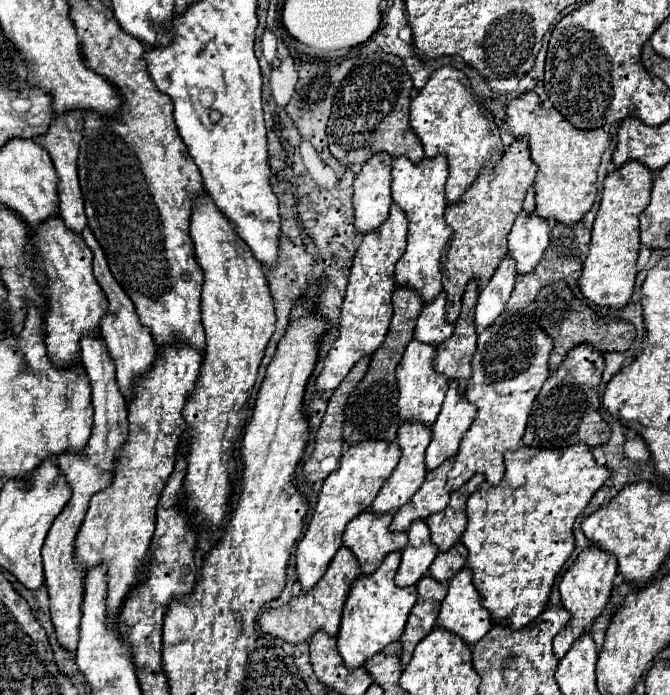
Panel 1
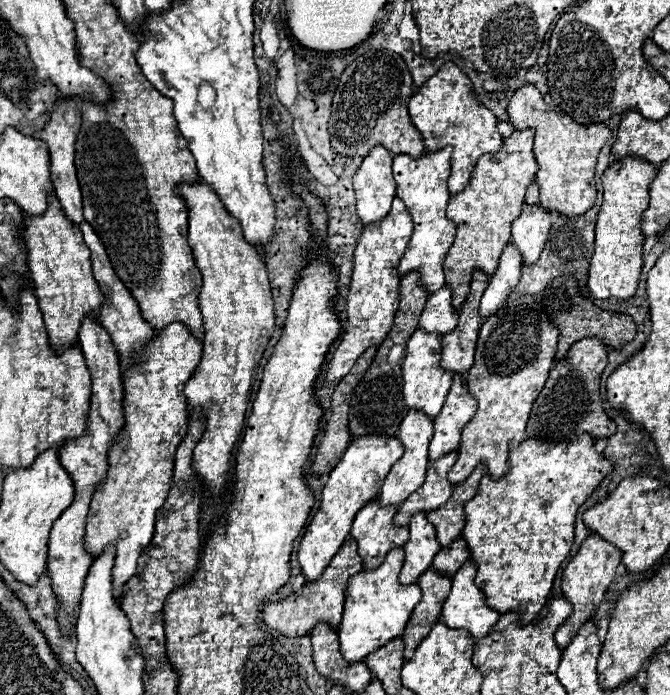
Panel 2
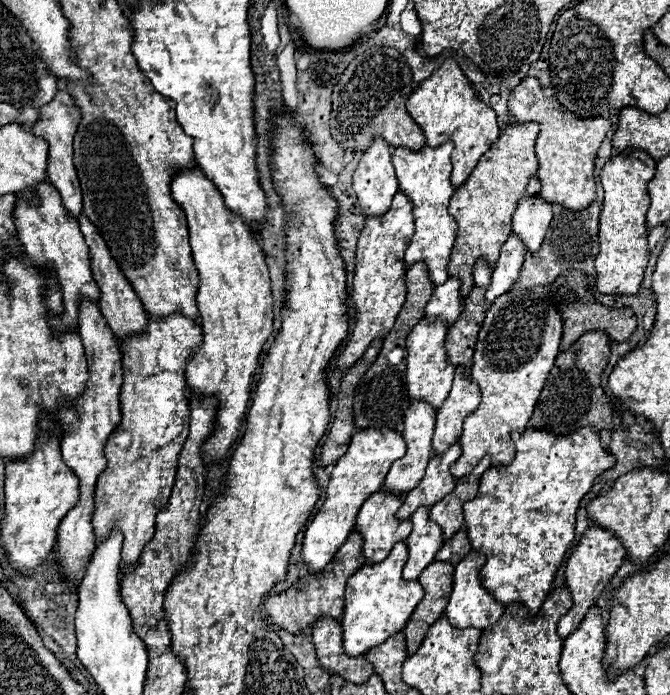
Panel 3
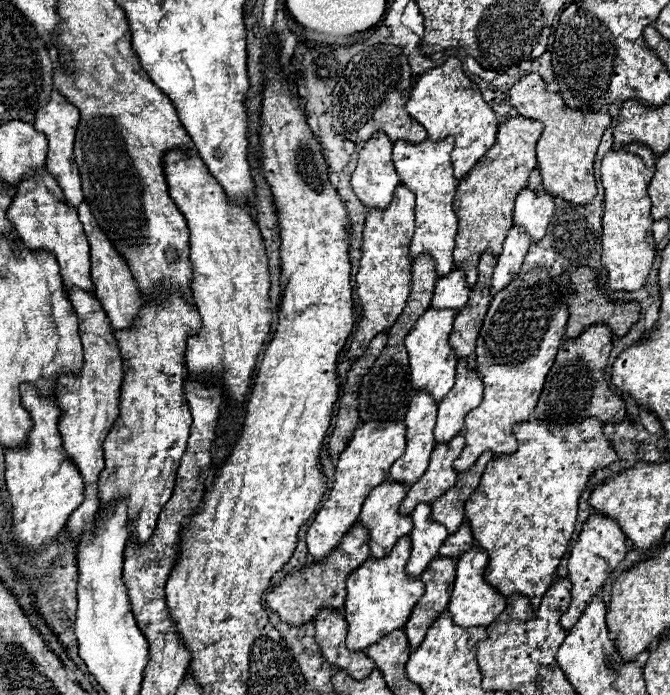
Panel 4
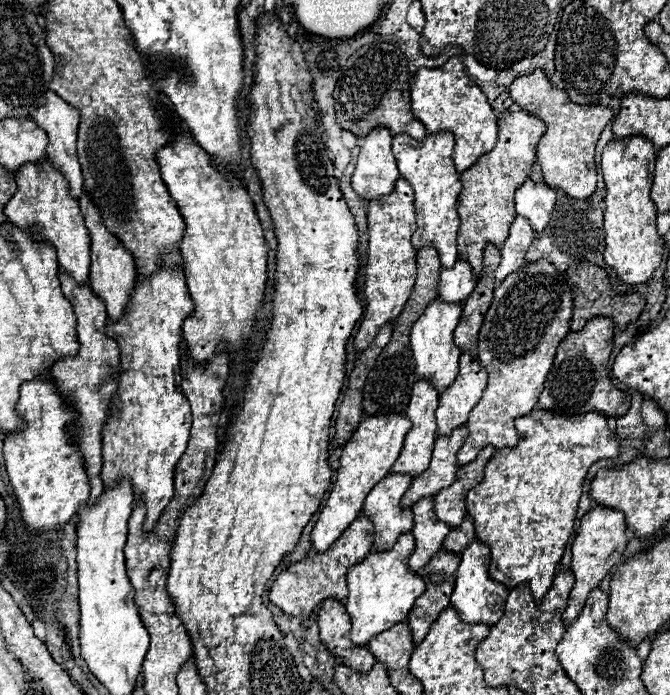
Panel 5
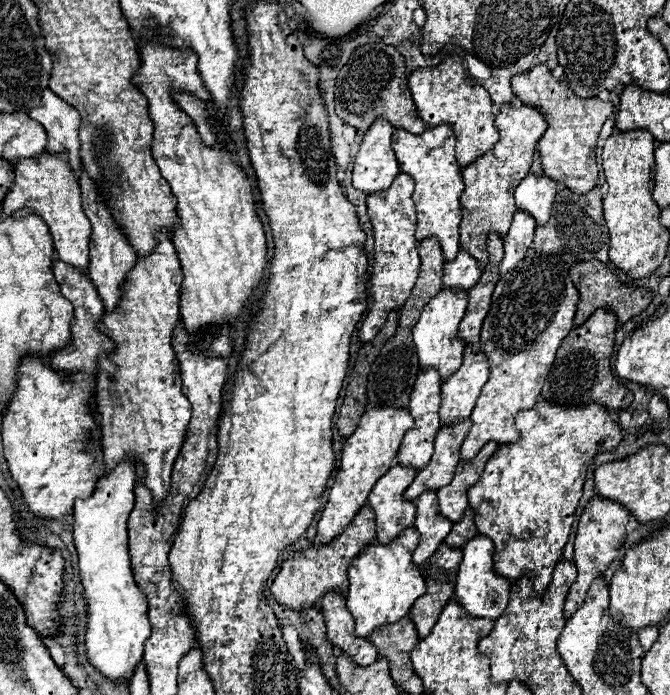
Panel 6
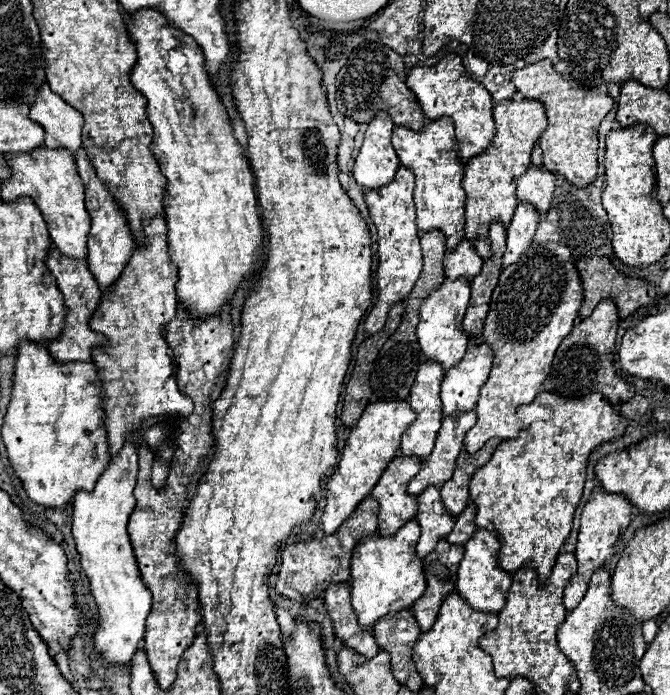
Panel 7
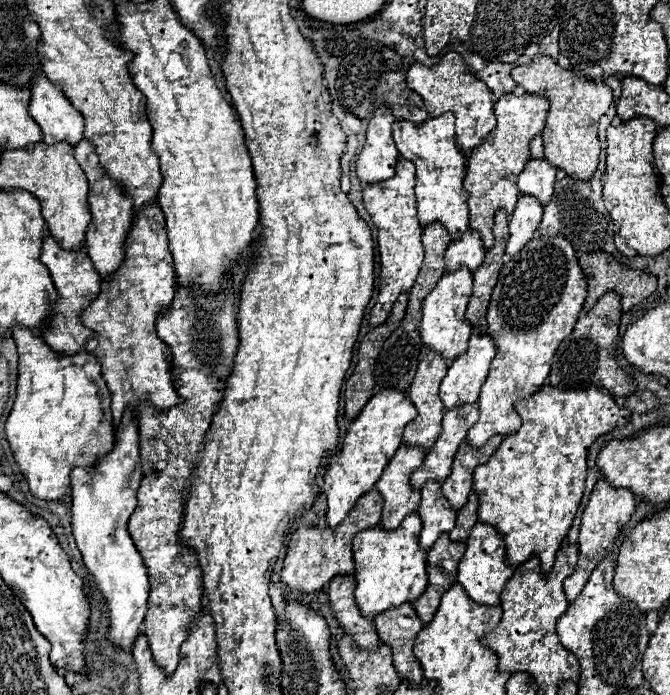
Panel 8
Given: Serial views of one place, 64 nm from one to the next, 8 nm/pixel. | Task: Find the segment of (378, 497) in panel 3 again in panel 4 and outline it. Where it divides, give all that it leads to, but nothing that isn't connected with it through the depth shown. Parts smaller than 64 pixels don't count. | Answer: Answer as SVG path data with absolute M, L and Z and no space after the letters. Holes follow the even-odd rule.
M384 480L364 500L360 522L370 530L370 556L382 558L398 538L412 532L412 518L402 516L398 506L406 496L408 486L394 480Z

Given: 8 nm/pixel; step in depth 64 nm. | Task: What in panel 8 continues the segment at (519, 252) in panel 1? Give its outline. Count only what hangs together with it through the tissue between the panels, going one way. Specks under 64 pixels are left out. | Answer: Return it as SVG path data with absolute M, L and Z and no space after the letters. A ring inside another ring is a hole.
M530 158L524 172L518 176L518 188L524 194L536 196L542 204L550 202L556 180L556 166L544 158Z

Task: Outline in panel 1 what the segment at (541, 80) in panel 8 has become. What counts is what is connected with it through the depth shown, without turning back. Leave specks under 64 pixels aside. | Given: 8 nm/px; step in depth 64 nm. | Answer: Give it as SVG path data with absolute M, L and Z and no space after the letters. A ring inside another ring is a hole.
M524 92L506 108L506 126L512 136L528 136L532 160L538 164L536 174L536 212L546 220L574 224L596 200L596 170L610 134L604 130L576 130L558 110L546 110L534 92Z

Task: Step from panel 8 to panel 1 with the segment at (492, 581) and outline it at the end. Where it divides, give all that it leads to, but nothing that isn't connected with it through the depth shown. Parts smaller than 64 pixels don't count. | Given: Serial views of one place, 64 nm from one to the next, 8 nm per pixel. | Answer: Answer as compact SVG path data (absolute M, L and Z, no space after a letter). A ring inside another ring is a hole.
M462 568L450 580L450 588L442 602L436 624L460 634L468 644L482 640L494 626L492 616L480 604L480 594L472 584L472 572L468 568Z

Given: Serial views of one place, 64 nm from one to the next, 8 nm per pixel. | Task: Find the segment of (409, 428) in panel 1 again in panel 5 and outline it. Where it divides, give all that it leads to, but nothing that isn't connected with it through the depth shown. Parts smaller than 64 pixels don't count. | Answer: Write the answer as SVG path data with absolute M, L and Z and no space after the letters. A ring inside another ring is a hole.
M420 380L414 384L412 390L412 398L408 404L408 412L406 416L412 420L412 428L406 434L404 440L404 448L398 456L398 460L392 466L392 472L400 472L400 474L410 474L410 476L418 476L422 474L422 470L426 470L426 466L430 464L432 458L432 446L436 442L436 408L438 408L438 398L440 394L434 390L434 384L430 380Z

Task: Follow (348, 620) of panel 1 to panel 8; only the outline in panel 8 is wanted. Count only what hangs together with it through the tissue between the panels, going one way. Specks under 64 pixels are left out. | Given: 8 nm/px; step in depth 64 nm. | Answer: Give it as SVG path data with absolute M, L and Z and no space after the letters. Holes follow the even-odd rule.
M412 512L402 520L402 524L394 530L384 530L384 526L374 526L362 530L358 536L354 536L354 562L356 562L356 604L360 606L362 614L366 616L376 616L388 608L396 608L404 602L416 600L428 586L428 574L426 574L426 554L428 550L420 548L420 534L422 520L418 512Z

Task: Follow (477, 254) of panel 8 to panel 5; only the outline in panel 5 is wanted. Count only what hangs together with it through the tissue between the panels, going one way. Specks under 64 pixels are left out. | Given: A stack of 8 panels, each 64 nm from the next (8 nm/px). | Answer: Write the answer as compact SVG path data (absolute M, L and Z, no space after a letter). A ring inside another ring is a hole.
M456 260L456 264L450 270L442 268L438 296L444 302L462 302L474 290L476 282L478 282L478 278L472 274L470 262Z

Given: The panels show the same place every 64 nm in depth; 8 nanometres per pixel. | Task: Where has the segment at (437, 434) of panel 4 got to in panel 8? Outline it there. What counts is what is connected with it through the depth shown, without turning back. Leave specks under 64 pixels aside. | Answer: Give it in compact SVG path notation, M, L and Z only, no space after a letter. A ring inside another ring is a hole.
M474 326L466 352L452 362L448 374L442 378L440 398L446 408L472 404L478 400L480 386L486 380L496 350L498 346L492 336L480 326Z

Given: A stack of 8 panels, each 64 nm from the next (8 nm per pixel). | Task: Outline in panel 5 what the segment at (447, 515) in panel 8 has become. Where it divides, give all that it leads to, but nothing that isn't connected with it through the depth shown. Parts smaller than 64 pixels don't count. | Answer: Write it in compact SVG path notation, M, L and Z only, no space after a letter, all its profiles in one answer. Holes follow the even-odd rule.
M422 498L412 506L414 512L414 528L416 550L410 556L410 570L420 570L428 564L428 560L442 548L446 534L452 530L446 522L440 522L434 514L434 500Z

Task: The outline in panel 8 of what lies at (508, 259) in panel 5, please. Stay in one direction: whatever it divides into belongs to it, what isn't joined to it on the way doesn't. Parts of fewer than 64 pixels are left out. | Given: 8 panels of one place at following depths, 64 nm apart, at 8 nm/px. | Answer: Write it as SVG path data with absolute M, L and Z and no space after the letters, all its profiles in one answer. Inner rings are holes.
M520 194L516 210L510 220L510 238L506 246L506 254L514 256L518 250L526 246L526 242L534 236L534 230L538 228L544 214L544 206L538 202L538 198L530 194Z

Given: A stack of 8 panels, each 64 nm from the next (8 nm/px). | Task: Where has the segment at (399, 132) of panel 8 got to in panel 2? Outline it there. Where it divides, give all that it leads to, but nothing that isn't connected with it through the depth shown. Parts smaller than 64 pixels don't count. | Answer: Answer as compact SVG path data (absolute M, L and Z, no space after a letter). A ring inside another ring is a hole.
M446 146L438 152L424 152L422 158L412 158L410 154L394 156L394 180L396 180L396 196L404 200L408 212L414 218L414 232L408 242L408 248L400 260L400 274L408 274L412 270L420 272L420 284L432 294L440 290L444 280L444 258L448 248L456 236L456 224L446 218L446 204L450 200L448 192L448 176L450 176L450 154L452 148Z

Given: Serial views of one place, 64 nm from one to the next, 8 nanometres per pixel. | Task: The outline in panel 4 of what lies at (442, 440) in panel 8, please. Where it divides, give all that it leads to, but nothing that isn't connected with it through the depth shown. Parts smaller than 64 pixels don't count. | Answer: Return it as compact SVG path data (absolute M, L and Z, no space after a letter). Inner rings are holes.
M462 430L450 442L434 446L430 466L424 472L424 476L416 484L412 484L410 490L406 492L406 498L400 504L400 514L412 514L416 504L434 502L434 498L442 496L450 486L454 486L456 470L452 462L462 452L464 440L466 440L466 432Z

